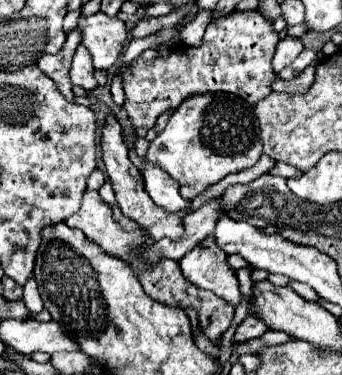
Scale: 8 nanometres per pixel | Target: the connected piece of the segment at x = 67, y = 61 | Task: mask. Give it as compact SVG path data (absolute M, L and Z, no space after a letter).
M72 30L62 46L62 50L54 56L42 56L38 60L38 68L54 80L54 84L58 86L58 90L64 94L66 100L74 100L74 94L72 94L72 82L70 82L70 64L72 64L72 56L74 56L74 50L76 46L80 44L82 36L78 30Z

